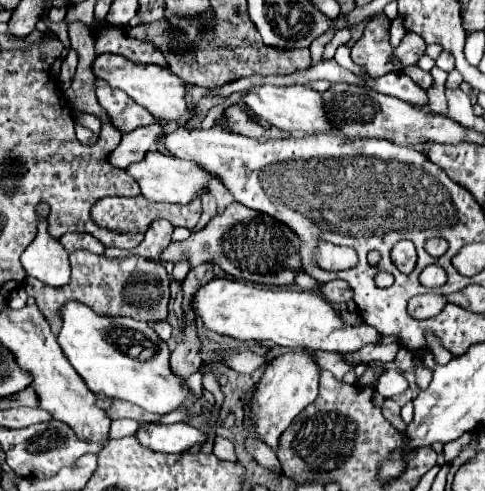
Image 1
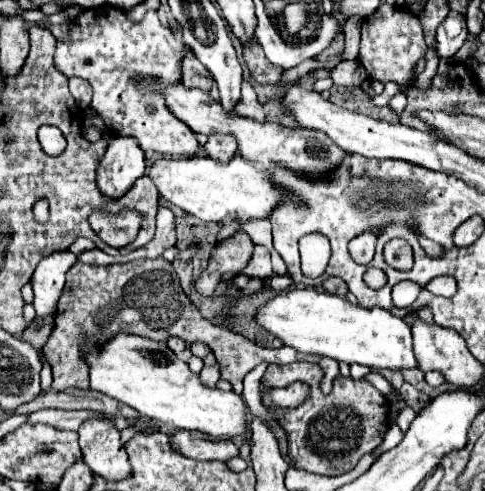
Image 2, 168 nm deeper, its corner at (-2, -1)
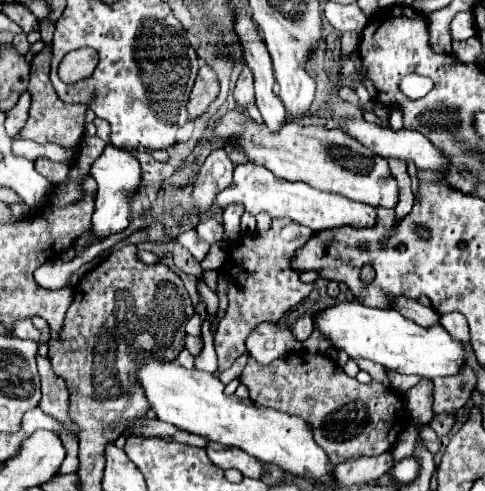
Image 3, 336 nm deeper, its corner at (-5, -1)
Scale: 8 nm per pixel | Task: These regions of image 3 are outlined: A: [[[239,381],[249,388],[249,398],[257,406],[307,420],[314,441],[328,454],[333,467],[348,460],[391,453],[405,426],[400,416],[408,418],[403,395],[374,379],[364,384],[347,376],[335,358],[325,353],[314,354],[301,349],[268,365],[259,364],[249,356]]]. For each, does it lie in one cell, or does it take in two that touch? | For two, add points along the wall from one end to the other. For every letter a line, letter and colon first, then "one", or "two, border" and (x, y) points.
A: one

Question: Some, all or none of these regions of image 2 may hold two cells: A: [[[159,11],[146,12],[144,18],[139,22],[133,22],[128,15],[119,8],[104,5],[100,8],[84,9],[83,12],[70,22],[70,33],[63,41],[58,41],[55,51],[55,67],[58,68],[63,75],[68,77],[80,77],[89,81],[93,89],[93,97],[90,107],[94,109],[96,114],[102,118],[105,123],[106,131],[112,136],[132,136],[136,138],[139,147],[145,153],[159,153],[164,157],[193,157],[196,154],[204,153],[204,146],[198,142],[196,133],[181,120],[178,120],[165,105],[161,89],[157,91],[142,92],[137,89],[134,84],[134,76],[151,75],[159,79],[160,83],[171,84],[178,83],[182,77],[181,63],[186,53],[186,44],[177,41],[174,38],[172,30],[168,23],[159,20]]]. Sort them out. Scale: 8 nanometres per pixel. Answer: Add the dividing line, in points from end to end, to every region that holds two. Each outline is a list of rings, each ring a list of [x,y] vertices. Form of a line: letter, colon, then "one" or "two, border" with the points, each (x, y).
A: one

